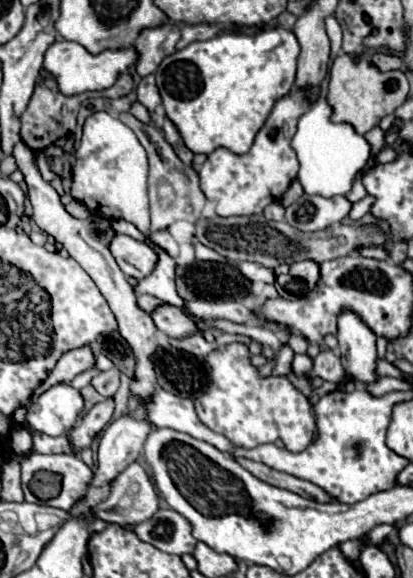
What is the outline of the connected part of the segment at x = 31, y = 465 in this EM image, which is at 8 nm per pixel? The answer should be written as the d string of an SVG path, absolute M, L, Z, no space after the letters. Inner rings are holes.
M33 452L21 462L21 486L23 486L27 502L49 504L55 508L69 510L85 498L85 492L87 492L87 486L91 480L93 480L93 470L71 454L49 454L47 456L47 454ZM41 470L57 474L61 478L59 496L43 500L31 492L29 484L33 480L33 476Z

